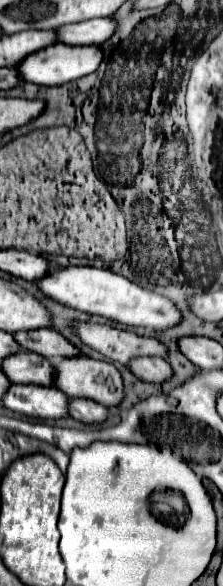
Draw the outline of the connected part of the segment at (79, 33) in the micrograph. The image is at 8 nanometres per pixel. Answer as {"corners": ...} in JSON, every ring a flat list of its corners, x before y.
{"corners":[[112,16,94,18,78,24,68,24,58,28,58,38,64,44,104,44,118,30,118,20]]}

